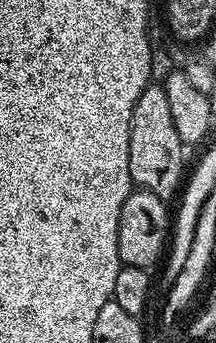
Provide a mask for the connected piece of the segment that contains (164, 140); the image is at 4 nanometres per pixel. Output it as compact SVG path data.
M148 84L141 96L137 96L137 104L133 104L133 120L129 120L129 176L132 183L161 199L175 198L185 178L183 150L185 144L173 125L165 88L162 84Z

